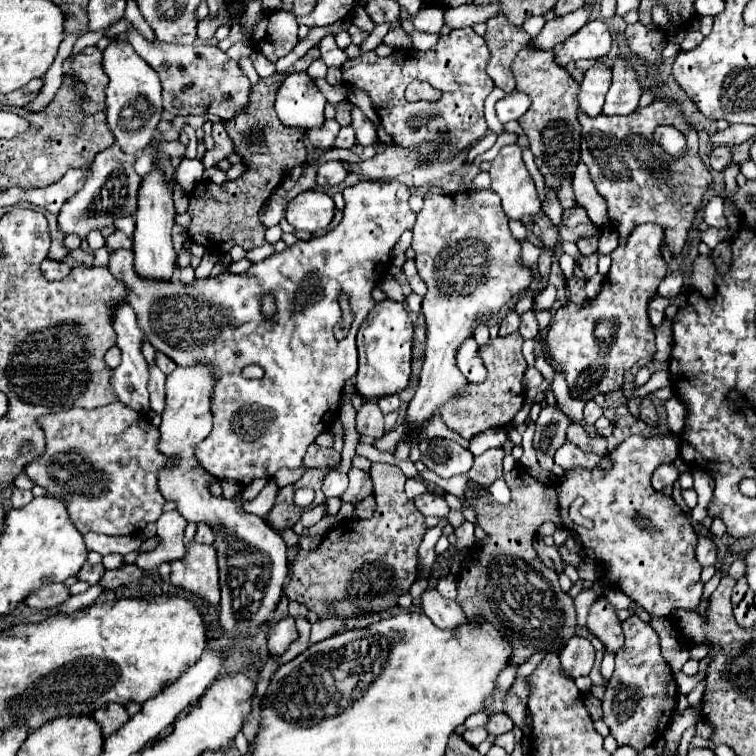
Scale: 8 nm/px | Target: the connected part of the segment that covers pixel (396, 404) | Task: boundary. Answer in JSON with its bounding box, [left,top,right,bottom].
[377,395,401,415]

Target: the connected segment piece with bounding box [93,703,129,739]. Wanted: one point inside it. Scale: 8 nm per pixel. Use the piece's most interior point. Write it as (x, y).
(110, 718)

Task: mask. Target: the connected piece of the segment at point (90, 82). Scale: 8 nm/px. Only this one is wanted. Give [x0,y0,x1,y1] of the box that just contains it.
[69,47,109,113]

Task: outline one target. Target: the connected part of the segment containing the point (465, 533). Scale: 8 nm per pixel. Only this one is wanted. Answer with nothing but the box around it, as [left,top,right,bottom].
[455,521,475,549]

